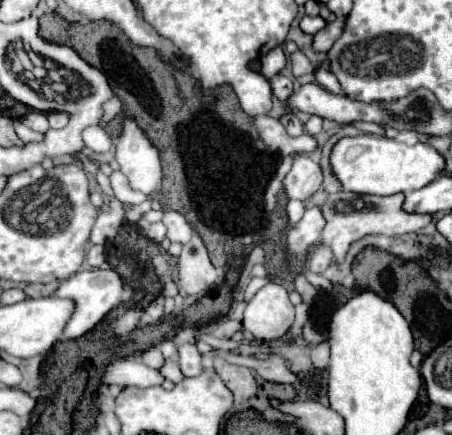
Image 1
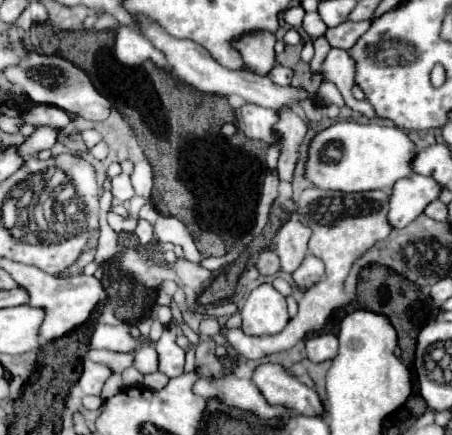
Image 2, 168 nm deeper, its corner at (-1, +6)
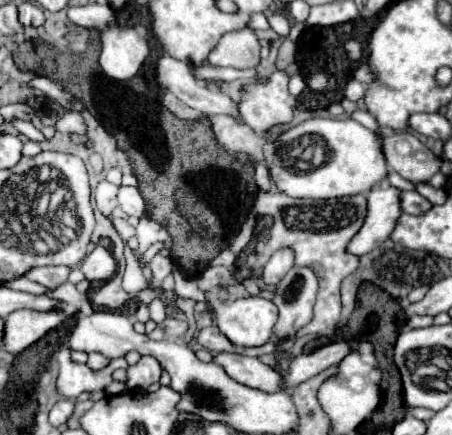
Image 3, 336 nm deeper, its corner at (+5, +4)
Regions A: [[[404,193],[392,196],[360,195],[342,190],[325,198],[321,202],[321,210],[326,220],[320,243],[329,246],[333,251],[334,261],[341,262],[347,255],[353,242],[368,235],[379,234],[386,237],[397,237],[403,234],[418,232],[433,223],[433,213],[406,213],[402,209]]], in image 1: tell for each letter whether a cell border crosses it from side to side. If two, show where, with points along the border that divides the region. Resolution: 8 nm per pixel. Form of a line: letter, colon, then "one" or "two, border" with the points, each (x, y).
A: one

